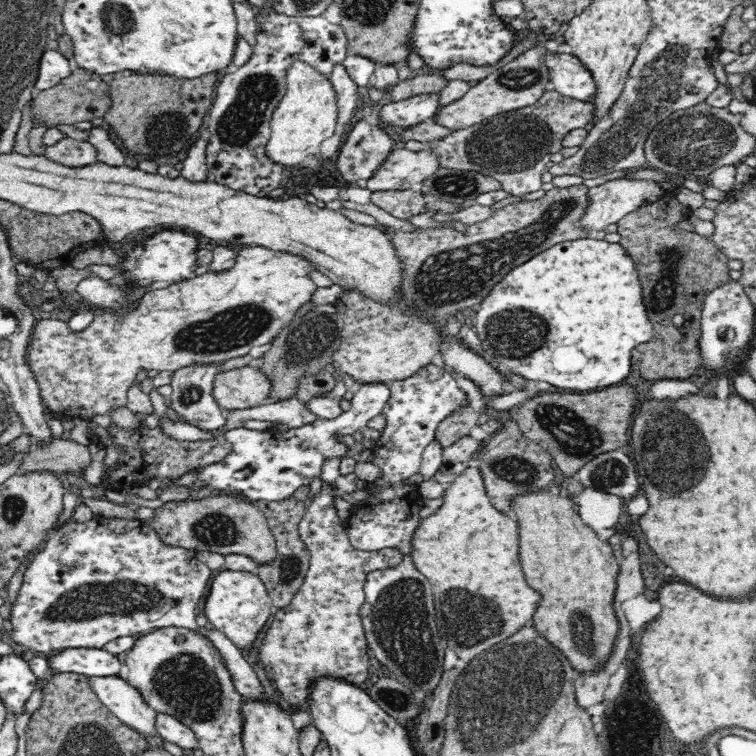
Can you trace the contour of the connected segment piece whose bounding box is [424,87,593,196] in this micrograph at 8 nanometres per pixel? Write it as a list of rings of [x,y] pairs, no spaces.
[[[550,87],[530,106],[501,112],[477,125],[462,130],[453,130],[450,134],[428,141],[424,145],[426,149],[431,150],[436,155],[442,168],[479,172],[500,182],[501,189],[510,195],[528,194],[540,190],[543,183],[542,179],[540,179],[542,172],[546,170],[546,166],[550,162],[550,156],[560,152],[564,135],[575,128],[586,128],[590,119],[593,119],[592,111],[593,106],[588,101],[579,101],[562,96],[562,94]]]

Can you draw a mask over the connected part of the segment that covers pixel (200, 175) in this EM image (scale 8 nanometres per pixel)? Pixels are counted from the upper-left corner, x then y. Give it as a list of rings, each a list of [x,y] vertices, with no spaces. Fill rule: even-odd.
[[[202,128],[200,138],[193,142],[190,148],[184,151],[179,158],[183,162],[183,168],[179,171],[179,174],[184,179],[192,182],[207,181],[206,144],[208,144],[209,138],[208,129]]]

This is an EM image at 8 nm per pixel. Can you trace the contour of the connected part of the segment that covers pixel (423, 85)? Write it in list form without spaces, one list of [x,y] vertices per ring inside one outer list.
[[[420,74],[411,79],[399,81],[396,86],[388,91],[388,94],[390,94],[392,102],[398,102],[416,95],[438,93],[448,81],[443,76]]]

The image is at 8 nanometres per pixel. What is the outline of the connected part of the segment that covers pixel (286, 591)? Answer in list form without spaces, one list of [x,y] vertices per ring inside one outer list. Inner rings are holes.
[[[294,496],[280,502],[258,501],[252,504],[262,511],[267,518],[268,526],[275,536],[277,550],[276,558],[272,562],[259,565],[255,573],[265,583],[272,604],[281,609],[288,606],[294,594],[300,590],[309,569],[310,551],[301,539],[297,527],[302,515],[307,510],[307,506],[302,500],[297,500]]]

